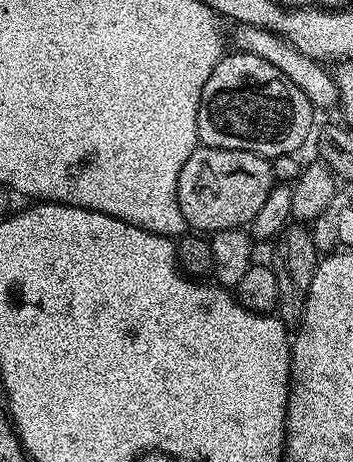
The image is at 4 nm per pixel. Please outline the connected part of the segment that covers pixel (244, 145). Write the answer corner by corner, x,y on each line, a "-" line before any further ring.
240,52
226,53
215,64
207,84
203,84
203,92
199,100
199,112
197,113
197,141
202,146
214,146
215,148
231,148
232,150
246,150
260,158
274,159
284,154
296,155
297,149
309,138
309,129
313,126
313,114
315,108
267,60
259,60
259,56
251,56

